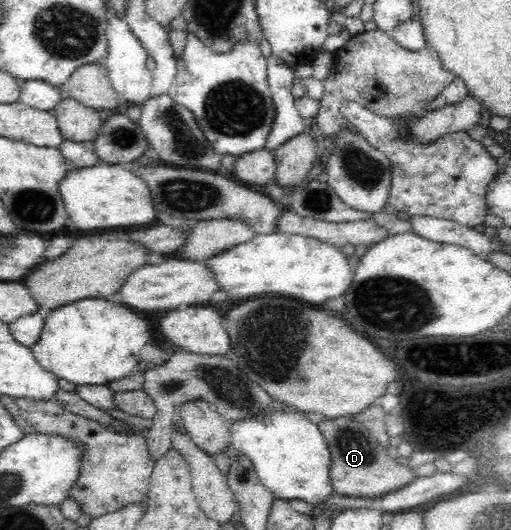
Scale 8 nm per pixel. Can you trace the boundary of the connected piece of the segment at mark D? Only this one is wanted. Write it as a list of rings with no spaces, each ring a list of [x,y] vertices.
[[[341,416],[340,418],[327,419],[316,423],[320,432],[325,438],[327,449],[330,453],[329,462],[329,483],[332,491],[344,496],[376,498],[380,495],[389,493],[390,491],[403,487],[409,480],[415,476],[415,472],[407,466],[399,465],[391,456],[386,452],[386,448],[381,445],[381,442],[375,438],[375,435],[358,423],[355,417]]]

